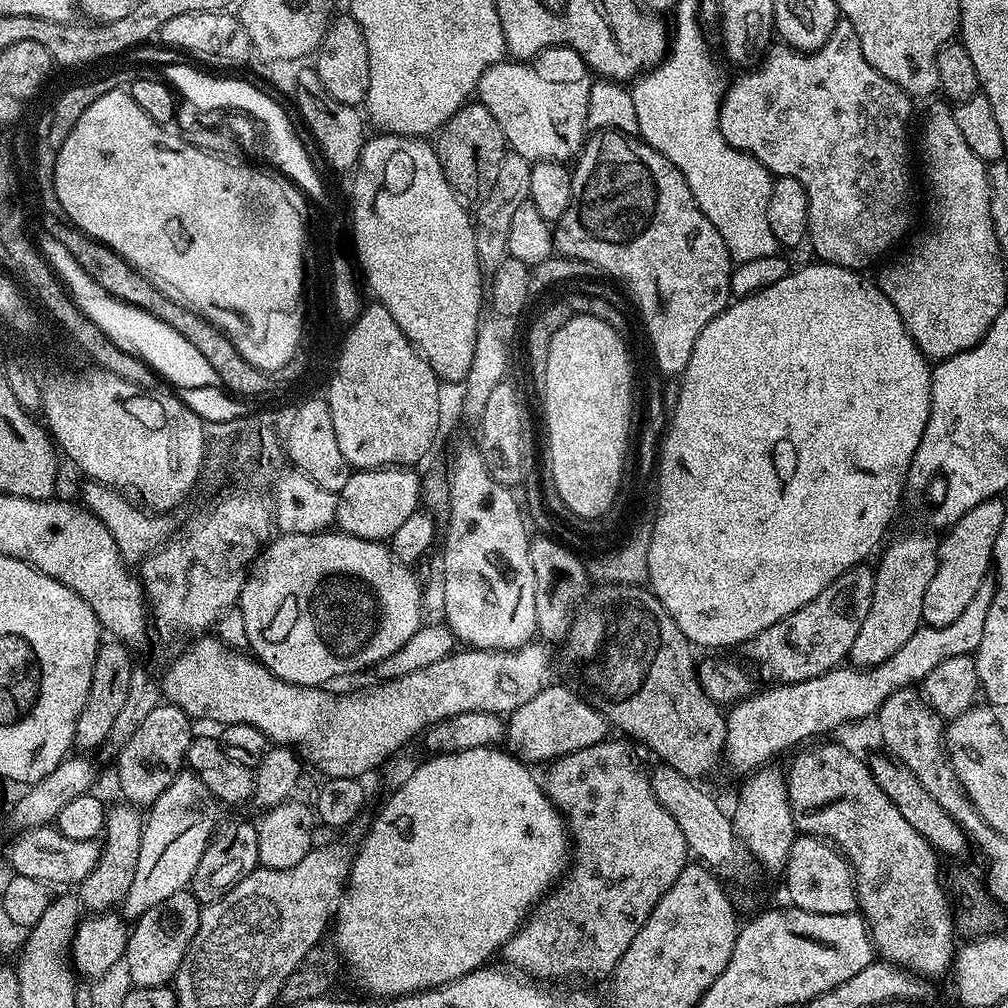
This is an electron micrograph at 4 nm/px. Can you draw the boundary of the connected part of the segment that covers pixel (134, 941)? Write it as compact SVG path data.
M185 890L178 894L170 894L170 898L166 898L166 902L158 902L158 906L146 910L146 914L142 914L139 920L131 925L128 944L124 948L123 962L129 968L130 978L135 987L163 988L175 981L176 971L180 969L182 958L200 925L201 911L200 901L192 895L191 891Z

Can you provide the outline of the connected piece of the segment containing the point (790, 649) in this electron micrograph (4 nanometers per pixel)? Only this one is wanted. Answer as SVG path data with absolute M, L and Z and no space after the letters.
M857 566L842 573L818 598L806 606L783 616L774 626L766 626L746 645L748 656L760 667L768 682L797 684L815 676L824 676L832 668L845 663L844 655L857 647L862 622L870 614L870 602L874 598L875 571L868 566Z

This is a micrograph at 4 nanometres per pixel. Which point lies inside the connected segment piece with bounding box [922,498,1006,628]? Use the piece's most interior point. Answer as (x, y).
(965, 554)

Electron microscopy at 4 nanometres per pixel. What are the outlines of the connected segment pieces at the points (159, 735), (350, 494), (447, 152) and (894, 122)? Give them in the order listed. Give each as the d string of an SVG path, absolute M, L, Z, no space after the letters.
M161 702L142 721L142 726L134 730L134 734L119 749L120 757L116 760L116 776L120 779L120 788L124 791L123 799L133 805L150 806L174 782L174 778L185 767L188 747L194 735L193 721L181 708L167 702Z
M408 466L353 471L336 498L335 527L348 536L377 542L391 541L394 530L422 504L422 476Z
M479 102L464 103L435 133L434 147L449 186L458 194L476 192L480 184L487 180L489 183L494 172L494 162L503 160L506 155L502 126L494 122L494 114L490 114L490 110L486 110L486 106Z
M847 18L837 19L836 29L830 34L828 41L814 52L797 52L795 48L789 48L787 44L780 42L769 47L759 61L760 68L753 67L744 70L741 76L732 80L728 89L723 89L720 101L720 132L726 138L726 142L739 152L749 152L763 168L767 168L773 177L789 176L798 178L808 195L808 234L807 239L812 240L812 248L817 252L819 259L826 264L837 264L839 268L851 268L853 270L865 270L875 262L879 256L884 256L904 235L912 224L912 164L914 156L908 153L908 123L912 120L913 97L890 82L884 76L874 70L866 62L862 54L862 46L854 26Z

